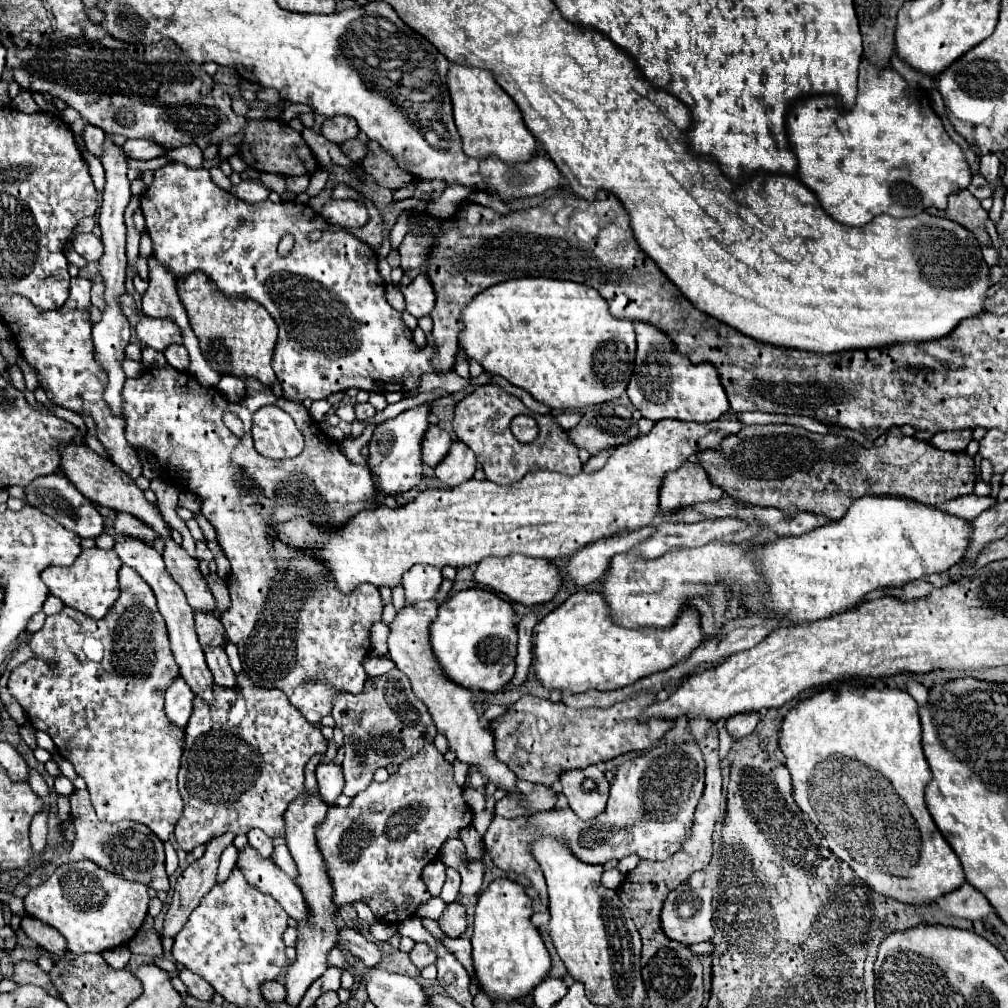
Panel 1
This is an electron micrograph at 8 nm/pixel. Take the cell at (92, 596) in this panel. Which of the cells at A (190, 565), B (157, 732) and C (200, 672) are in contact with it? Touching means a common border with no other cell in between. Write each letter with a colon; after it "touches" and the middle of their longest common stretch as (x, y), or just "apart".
A: apart
B: touches (108, 610)
C: touches (117, 556)

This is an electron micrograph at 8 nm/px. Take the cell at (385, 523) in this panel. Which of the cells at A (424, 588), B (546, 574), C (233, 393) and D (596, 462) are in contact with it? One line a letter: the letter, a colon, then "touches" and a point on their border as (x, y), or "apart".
A: touches (416, 564)
B: touches (512, 554)
C: apart
D: touches (601, 467)

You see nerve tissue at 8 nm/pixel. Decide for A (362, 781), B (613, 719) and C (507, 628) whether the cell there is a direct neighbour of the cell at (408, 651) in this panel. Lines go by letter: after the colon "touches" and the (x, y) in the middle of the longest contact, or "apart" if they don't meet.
A: touches (417, 697)
B: touches (497, 758)
C: touches (439, 661)

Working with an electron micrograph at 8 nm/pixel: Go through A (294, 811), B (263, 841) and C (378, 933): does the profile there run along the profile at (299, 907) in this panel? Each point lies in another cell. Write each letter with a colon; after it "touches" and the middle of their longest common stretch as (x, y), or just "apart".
A: touches (304, 901)
B: touches (258, 852)
C: apart

